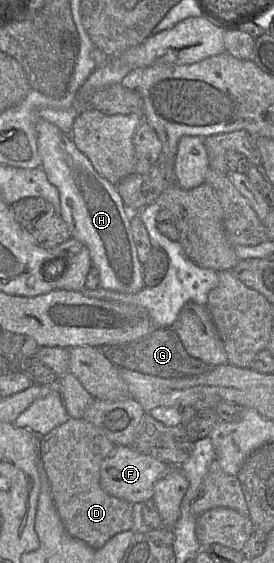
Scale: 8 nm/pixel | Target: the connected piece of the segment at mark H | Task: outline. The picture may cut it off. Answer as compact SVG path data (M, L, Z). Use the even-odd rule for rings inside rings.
M40 118L36 123L37 150L41 168L60 196L61 216L72 238L83 243L90 252L92 266L99 272L100 287L135 294L145 287L142 263L133 240L130 211L124 205L115 185L100 176L90 160L80 152L70 135Z

